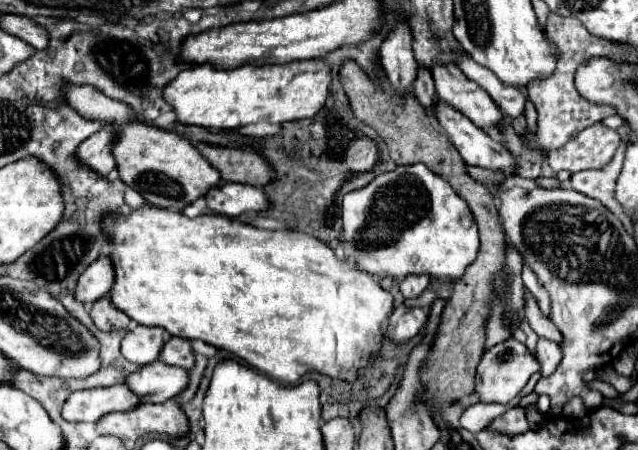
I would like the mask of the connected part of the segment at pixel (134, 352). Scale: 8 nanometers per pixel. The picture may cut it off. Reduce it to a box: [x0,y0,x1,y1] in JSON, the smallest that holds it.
[122,325,166,365]

